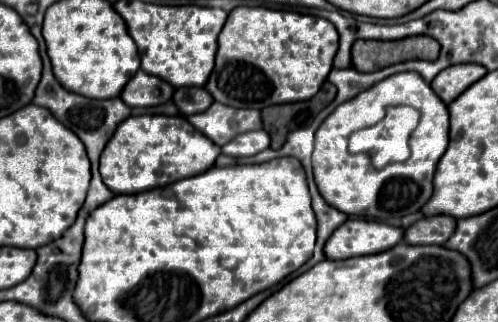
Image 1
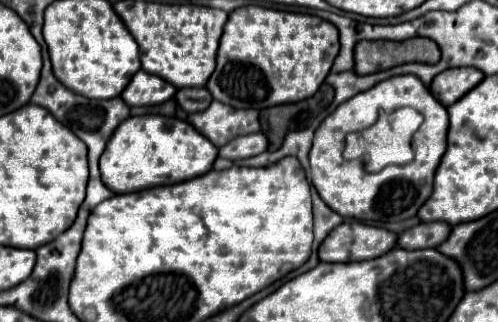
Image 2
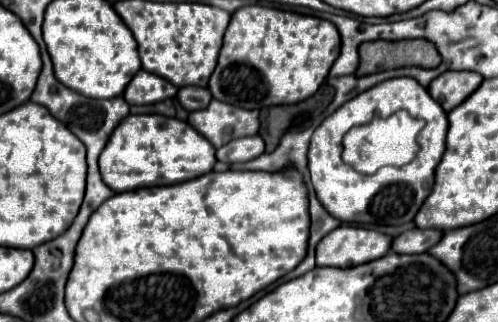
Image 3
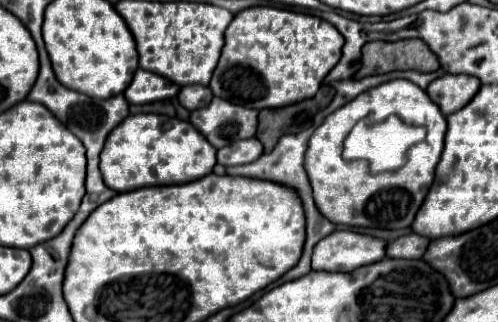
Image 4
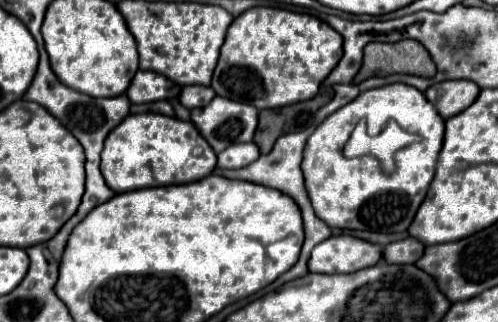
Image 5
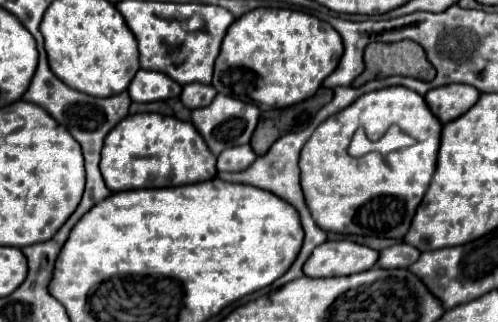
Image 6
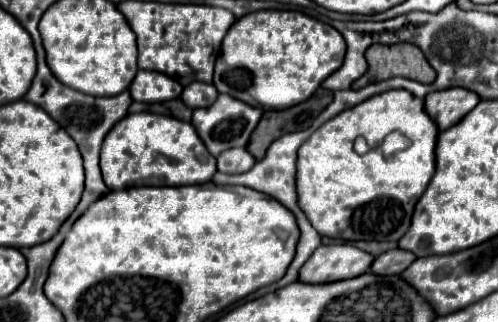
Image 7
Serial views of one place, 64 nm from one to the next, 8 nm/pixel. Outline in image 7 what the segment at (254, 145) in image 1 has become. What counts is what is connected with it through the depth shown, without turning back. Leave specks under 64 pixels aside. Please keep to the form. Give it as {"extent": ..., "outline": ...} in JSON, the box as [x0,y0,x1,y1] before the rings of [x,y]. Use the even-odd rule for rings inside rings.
{"extent":[218,148,254,174],"outline":[[[230,148],[218,156],[218,172],[242,174],[254,166],[254,156],[246,148]]]}

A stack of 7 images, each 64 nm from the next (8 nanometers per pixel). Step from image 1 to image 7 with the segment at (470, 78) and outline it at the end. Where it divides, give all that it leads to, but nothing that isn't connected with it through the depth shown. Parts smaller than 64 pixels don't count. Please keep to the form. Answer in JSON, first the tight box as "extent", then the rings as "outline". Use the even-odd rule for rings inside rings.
{"extent":[424,88,480,132],"outline":[[[450,88],[444,92],[428,94],[424,100],[424,108],[442,132],[458,124],[478,102],[480,98],[474,92],[468,92],[464,88]]]}

